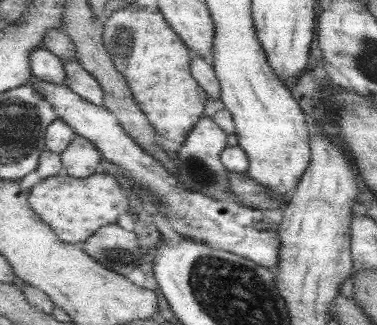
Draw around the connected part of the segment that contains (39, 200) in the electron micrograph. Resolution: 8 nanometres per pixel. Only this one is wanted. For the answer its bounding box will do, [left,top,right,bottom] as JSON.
[20,151,128,245]

